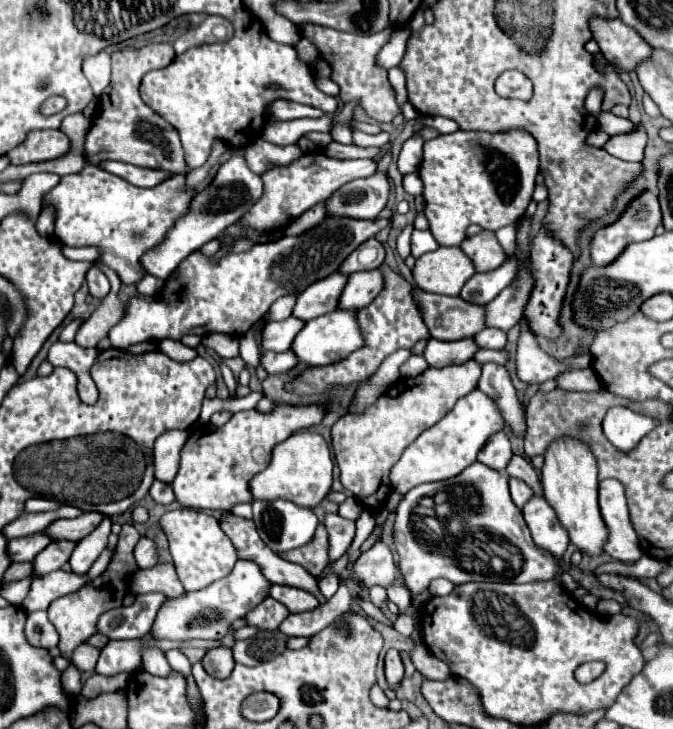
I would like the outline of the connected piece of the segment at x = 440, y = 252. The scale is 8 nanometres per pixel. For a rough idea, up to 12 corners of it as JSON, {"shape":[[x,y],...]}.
{"shape":[[439,247],[415,261],[415,285],[459,295],[475,275],[459,247]]}

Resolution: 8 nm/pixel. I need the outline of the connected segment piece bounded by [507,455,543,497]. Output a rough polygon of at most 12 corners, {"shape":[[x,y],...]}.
{"shape":[[515,455],[507,465],[509,477],[519,477],[543,497],[539,475],[533,465]]}

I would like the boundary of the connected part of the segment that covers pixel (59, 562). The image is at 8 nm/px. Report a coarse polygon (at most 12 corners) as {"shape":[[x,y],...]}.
{"shape":[[71,541],[49,543],[33,559],[33,577],[61,569],[75,549]]}

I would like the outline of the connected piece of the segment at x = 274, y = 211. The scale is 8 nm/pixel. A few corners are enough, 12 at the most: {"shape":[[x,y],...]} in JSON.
{"shape":[[323,147],[261,175],[263,195],[227,237],[283,233],[377,163]]}

